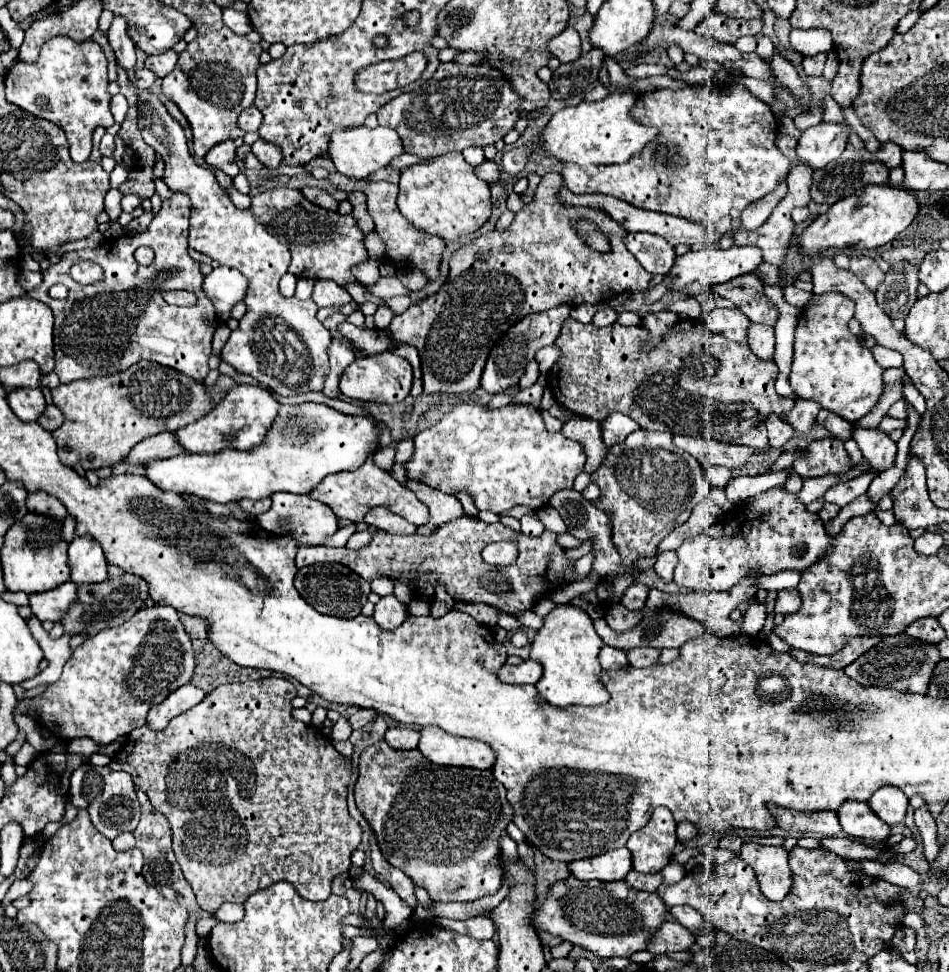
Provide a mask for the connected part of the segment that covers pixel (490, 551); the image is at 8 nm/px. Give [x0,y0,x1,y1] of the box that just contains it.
[483,541,519,565]

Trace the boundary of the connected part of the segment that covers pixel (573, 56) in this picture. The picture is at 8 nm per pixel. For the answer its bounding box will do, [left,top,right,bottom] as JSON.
[549,27,581,63]

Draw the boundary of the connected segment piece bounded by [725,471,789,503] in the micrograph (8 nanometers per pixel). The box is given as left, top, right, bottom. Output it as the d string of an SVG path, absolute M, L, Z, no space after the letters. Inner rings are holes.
M777 471L777 473L763 473L763 475L745 475L745 477L733 477L725 489L725 495L731 503L741 503L749 497L755 497L767 489L779 487L787 481L789 471Z

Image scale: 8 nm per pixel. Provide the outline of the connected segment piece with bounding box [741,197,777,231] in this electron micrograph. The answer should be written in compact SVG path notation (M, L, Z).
M763 197L761 201L755 201L753 205L747 205L747 209L741 213L741 229L755 231L769 219L769 215L777 207L777 203L765 203L765 201L767 199Z

